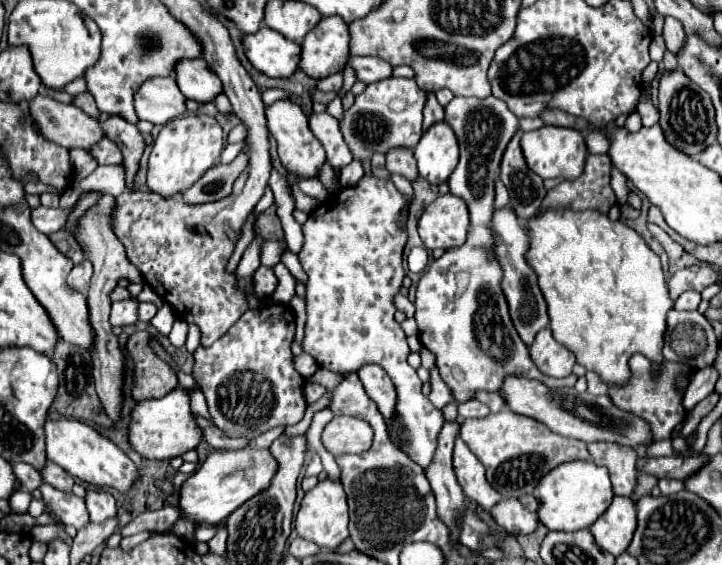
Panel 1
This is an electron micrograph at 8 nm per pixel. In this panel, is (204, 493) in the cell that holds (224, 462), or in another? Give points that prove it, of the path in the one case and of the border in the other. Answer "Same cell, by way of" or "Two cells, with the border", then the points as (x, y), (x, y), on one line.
Same cell, by way of (210, 478)

